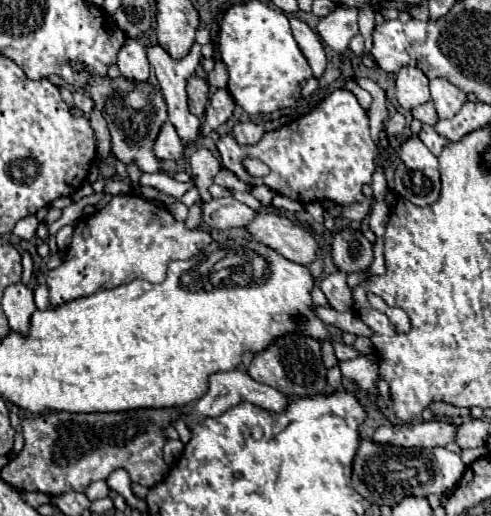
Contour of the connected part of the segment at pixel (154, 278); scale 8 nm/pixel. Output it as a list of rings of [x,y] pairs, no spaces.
[[[124,194],[124,196],[112,196],[112,200],[98,210],[96,214],[82,218],[74,226],[74,236],[72,244],[62,260],[62,264],[54,270],[48,272],[46,284],[50,290],[50,302],[52,304],[64,304],[68,300],[80,298],[80,296],[90,296],[92,292],[98,290],[110,290],[122,284],[128,284],[136,278],[148,280],[152,284],[158,284],[166,276],[166,264],[170,260],[190,260],[196,256],[200,250],[204,250],[212,242],[212,236],[204,230],[186,230],[184,222],[174,220],[174,216],[160,206],[150,204],[148,200],[140,198],[138,194]]]

